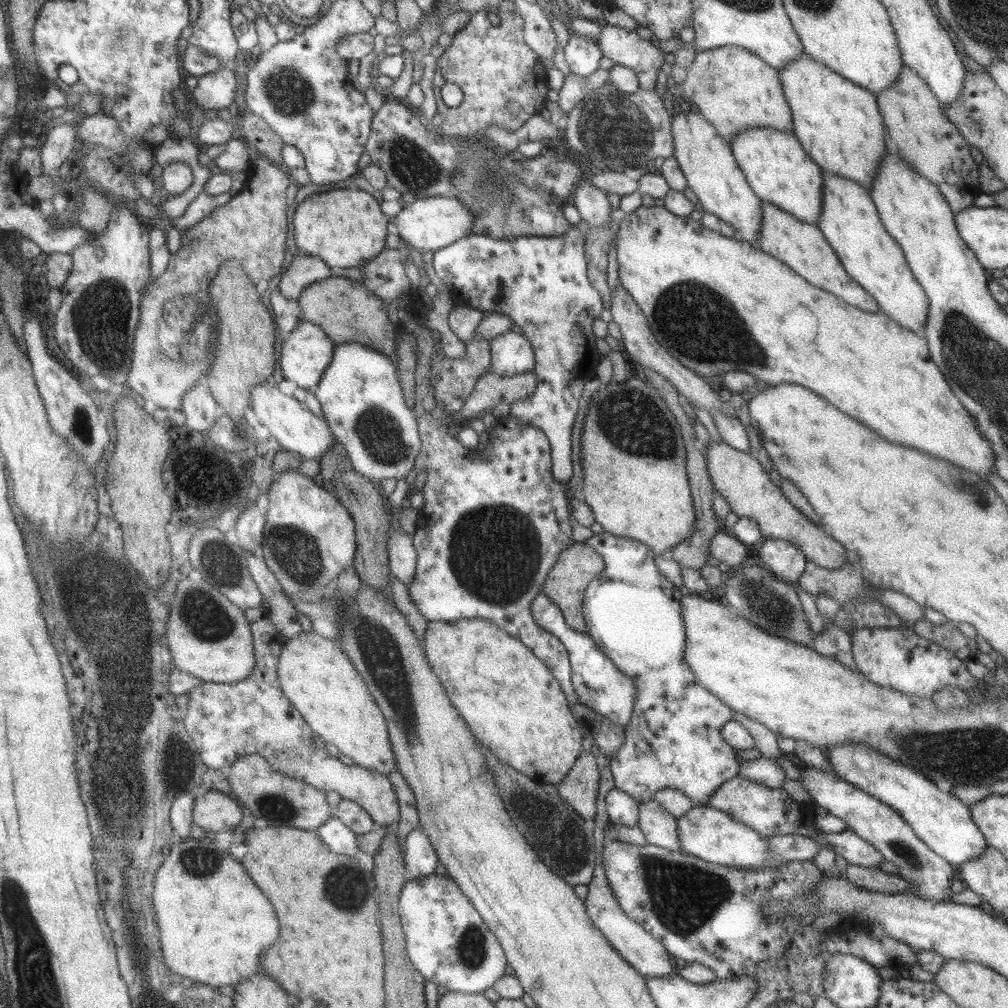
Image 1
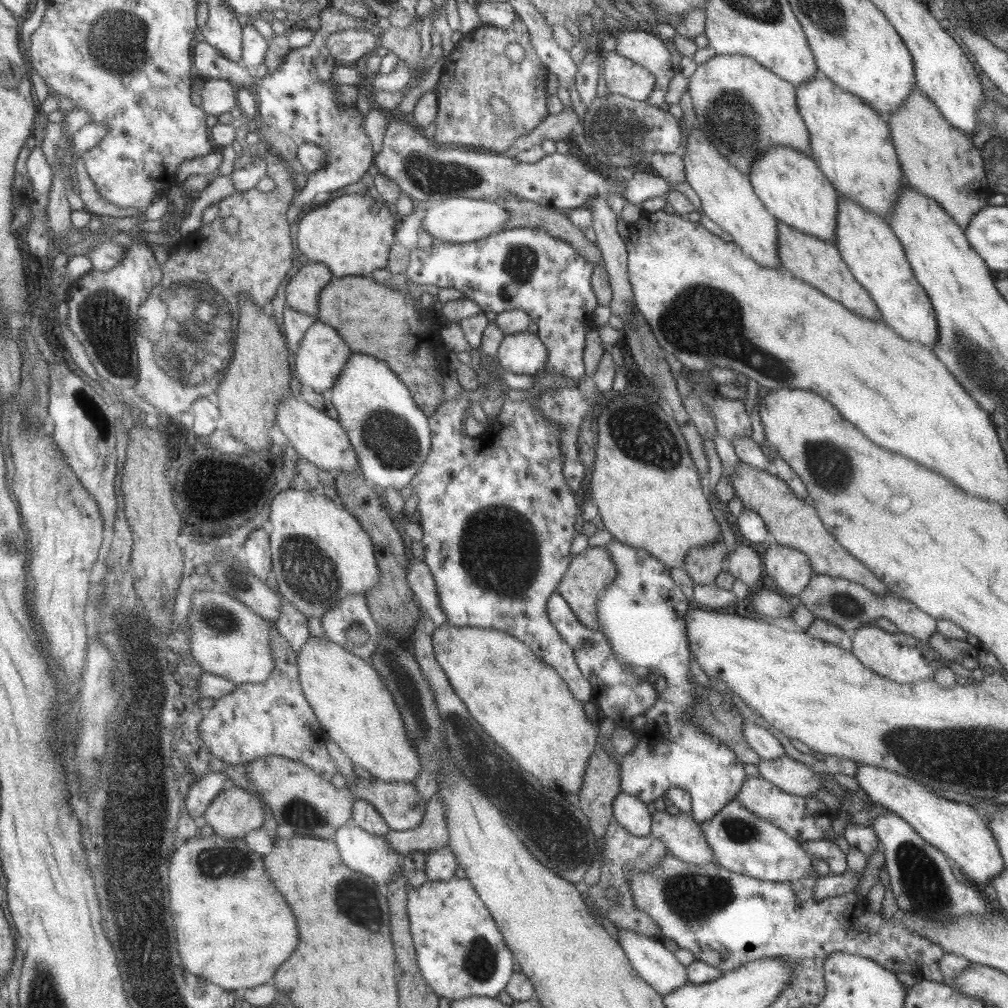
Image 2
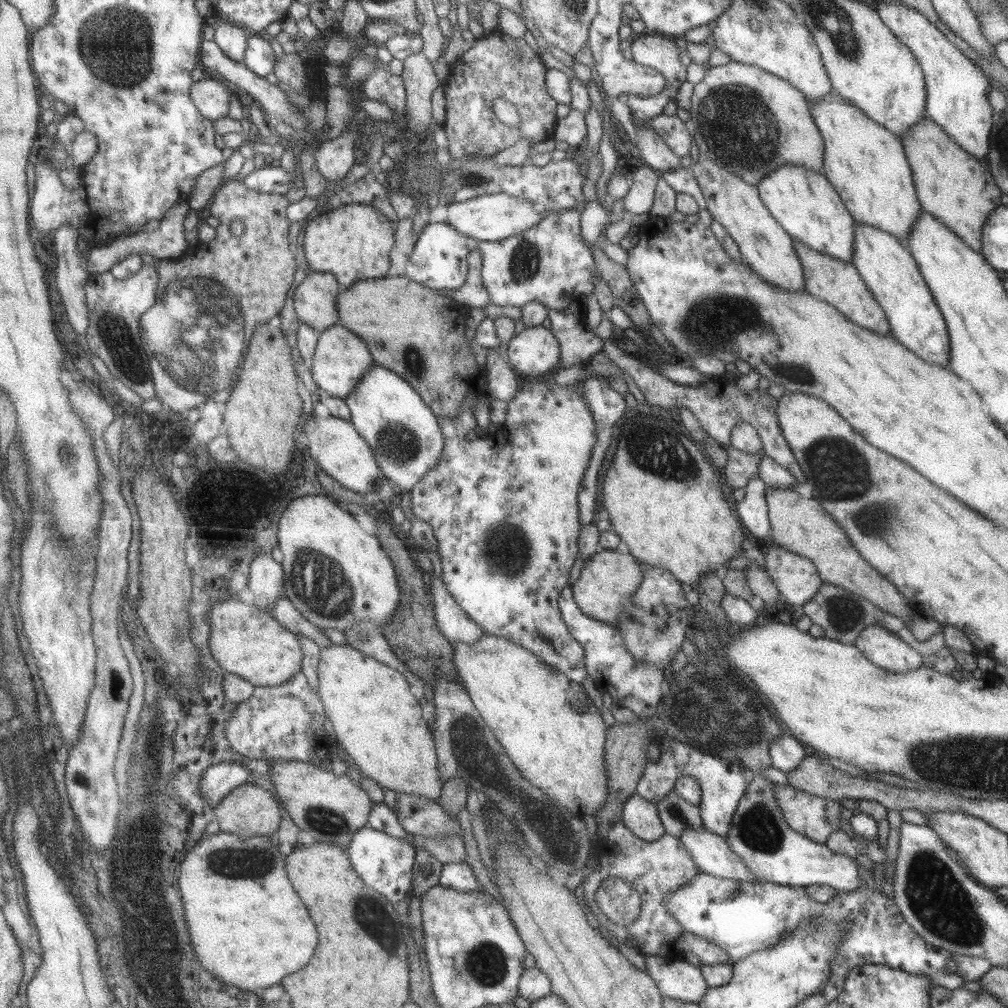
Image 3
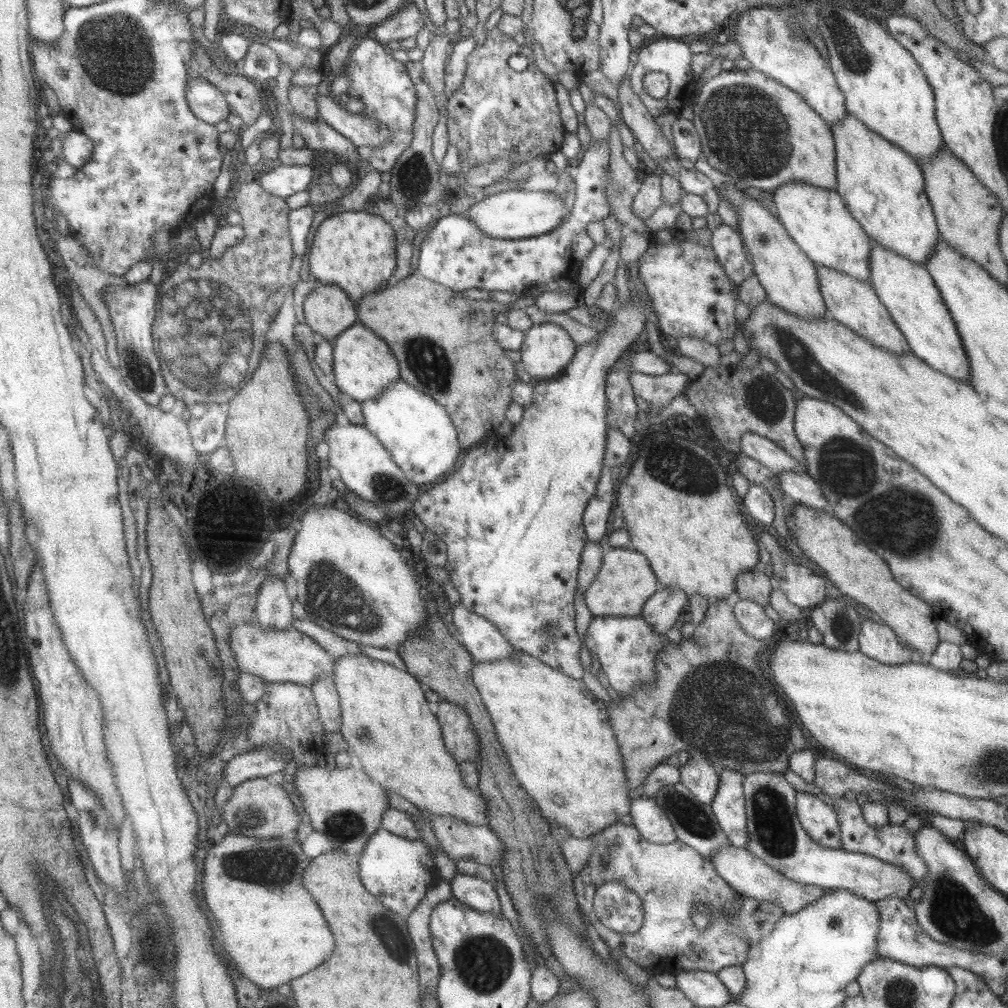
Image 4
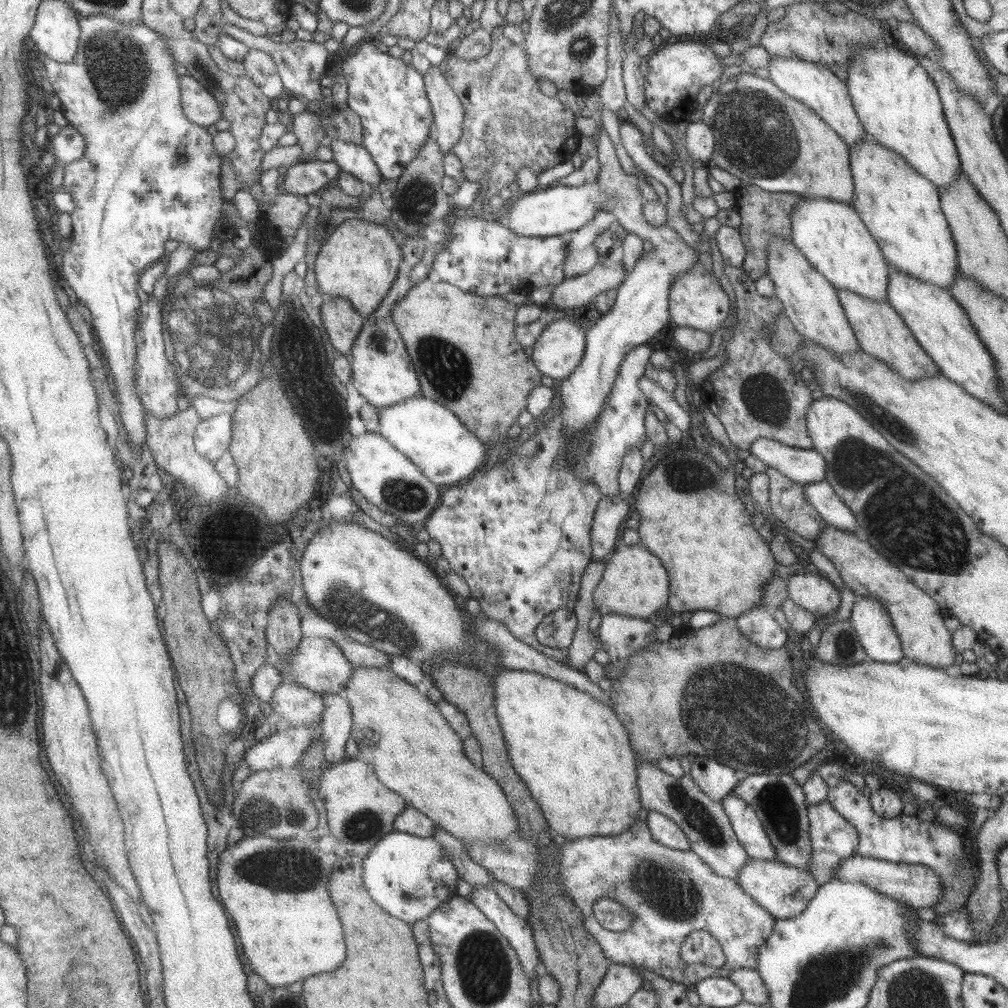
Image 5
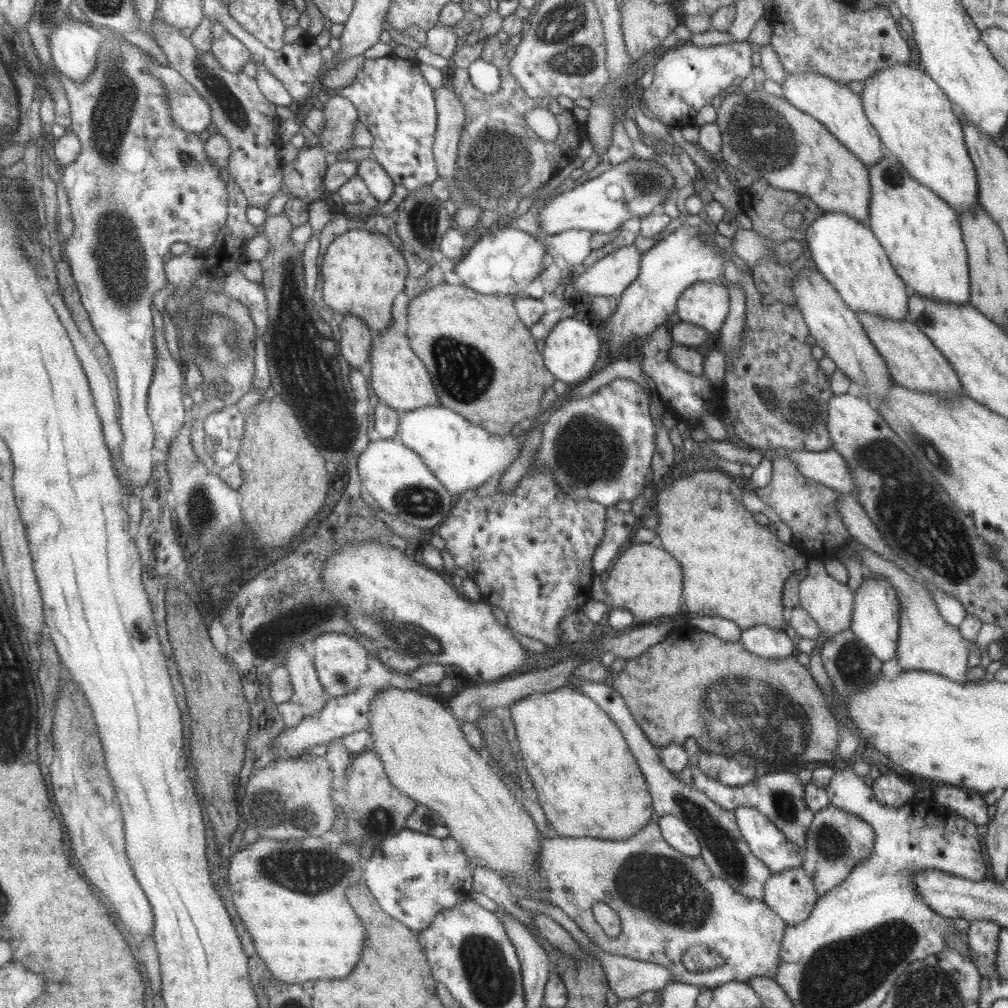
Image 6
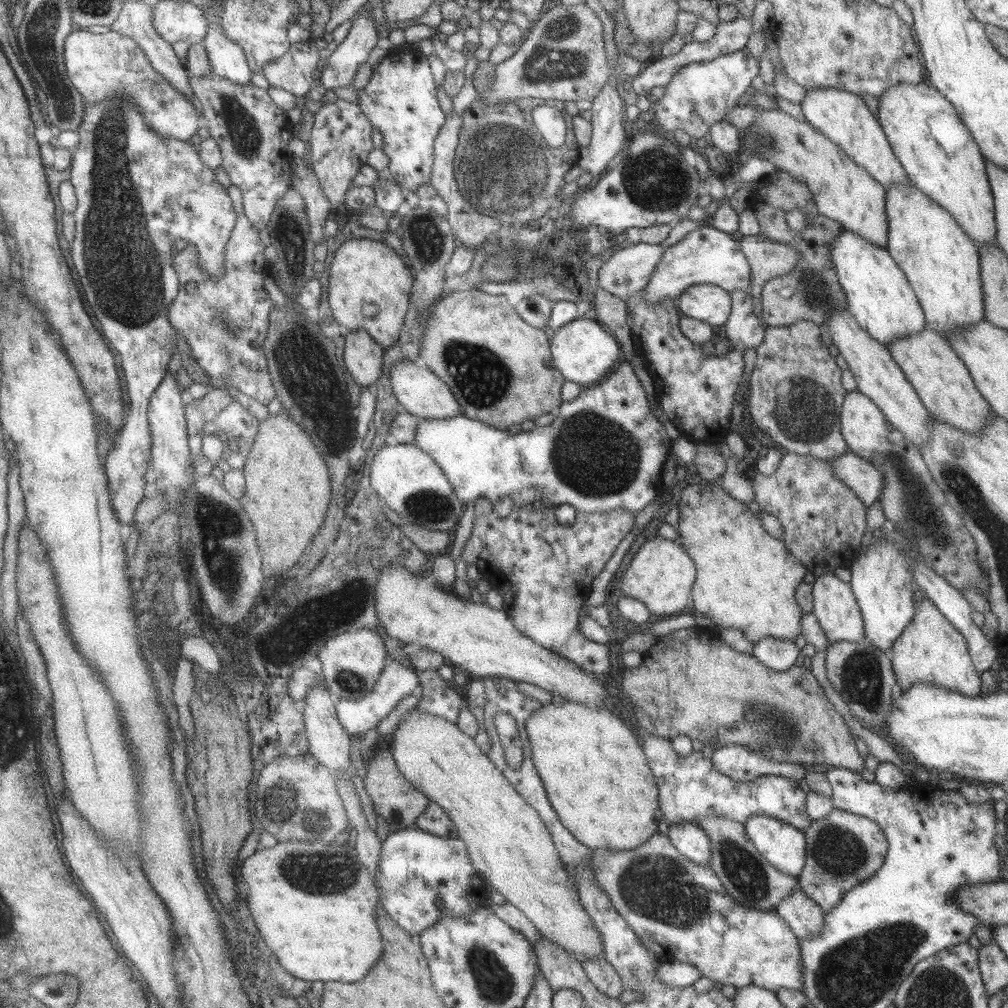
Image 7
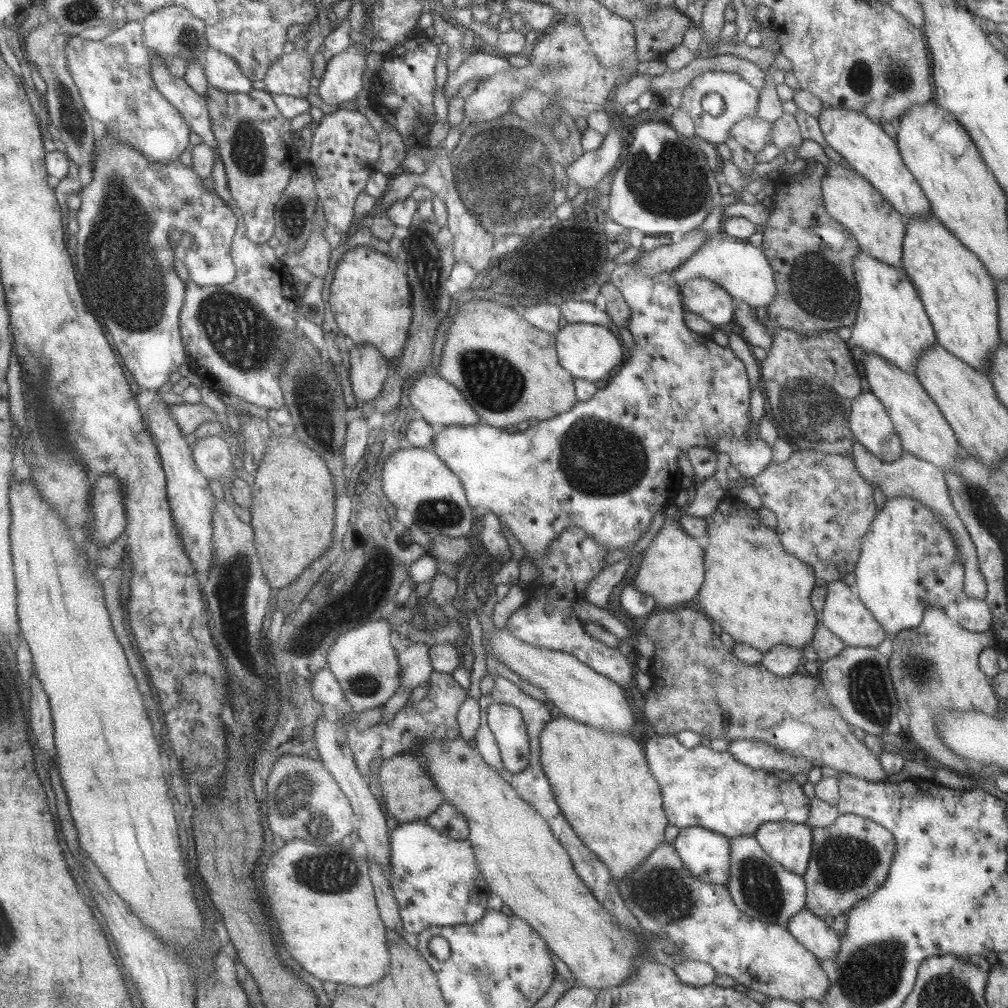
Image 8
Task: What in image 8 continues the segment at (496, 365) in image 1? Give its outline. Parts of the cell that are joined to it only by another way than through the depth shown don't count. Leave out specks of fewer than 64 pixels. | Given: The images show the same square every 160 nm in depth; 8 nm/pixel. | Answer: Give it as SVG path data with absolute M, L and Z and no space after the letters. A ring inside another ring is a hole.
M582 322L567 323L557 330L555 335L559 364L575 379L597 382L597 380L609 376L609 372L623 362L623 348L605 325Z

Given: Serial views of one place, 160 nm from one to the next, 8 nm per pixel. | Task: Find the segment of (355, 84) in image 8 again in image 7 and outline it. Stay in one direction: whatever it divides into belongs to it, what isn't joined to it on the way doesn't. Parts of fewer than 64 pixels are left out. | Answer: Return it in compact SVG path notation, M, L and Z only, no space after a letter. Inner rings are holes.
M363 9L355 18L345 42L332 52L328 65L321 70L321 84L327 89L348 86L355 78L359 66L367 62L371 50L379 42L378 23L368 10Z

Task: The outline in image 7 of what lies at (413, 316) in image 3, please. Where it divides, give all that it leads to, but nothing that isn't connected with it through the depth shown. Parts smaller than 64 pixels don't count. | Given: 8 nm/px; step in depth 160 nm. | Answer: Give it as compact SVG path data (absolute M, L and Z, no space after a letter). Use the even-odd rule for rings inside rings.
M466 286L449 292L434 304L424 324L420 359L433 372L437 372L437 376L441 376L449 388L453 388L453 396L457 396L457 402L461 404L461 415L493 425L493 428L505 428L507 431L511 424L533 421L541 414L555 412L562 401L560 388L565 380L552 363L550 341L545 333L523 322L502 293L491 295L469 288Z

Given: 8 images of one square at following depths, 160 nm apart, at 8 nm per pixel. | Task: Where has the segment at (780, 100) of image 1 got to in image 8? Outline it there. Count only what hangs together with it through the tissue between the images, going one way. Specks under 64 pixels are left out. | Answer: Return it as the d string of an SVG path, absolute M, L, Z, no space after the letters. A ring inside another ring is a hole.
M830 160L826 165L825 174L820 178L820 191L825 212L850 232L863 254L902 268L901 245L902 236L905 234L903 216L869 184L868 180L853 169Z

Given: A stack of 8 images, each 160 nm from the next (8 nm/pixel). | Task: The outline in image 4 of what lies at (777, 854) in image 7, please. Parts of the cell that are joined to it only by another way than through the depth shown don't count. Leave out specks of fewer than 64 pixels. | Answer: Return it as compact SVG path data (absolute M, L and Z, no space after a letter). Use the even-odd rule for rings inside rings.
M725 767L718 768L718 783L710 802L714 819L733 846L746 848L746 823L744 813L744 775Z

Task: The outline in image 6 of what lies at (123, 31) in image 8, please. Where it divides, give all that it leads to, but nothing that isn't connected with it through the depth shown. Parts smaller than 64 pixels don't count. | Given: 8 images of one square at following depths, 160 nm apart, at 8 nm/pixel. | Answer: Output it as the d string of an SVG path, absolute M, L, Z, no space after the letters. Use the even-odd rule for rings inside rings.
M71 16L57 23L49 38L56 68L76 81L86 81L97 66L105 35L89 22L79 22ZM156 58L152 63L154 64L152 71L168 88L173 122L187 132L205 132L213 119L213 110L209 101L176 68L163 66Z

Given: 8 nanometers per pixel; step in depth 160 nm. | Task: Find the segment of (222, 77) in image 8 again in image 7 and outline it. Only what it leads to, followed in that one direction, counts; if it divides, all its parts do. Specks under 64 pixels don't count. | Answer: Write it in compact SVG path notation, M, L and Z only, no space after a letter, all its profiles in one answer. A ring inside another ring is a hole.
M215 4L211 10L206 10L209 20L209 32L203 46L209 52L213 71L219 76L237 81L239 84L251 82L254 70L249 64L245 50L237 42L225 36L223 22L223 4Z

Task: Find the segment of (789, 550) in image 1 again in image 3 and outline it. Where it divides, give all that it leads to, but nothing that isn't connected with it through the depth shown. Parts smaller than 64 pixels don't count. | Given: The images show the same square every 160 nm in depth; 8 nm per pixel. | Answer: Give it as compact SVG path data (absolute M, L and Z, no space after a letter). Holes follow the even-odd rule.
M783 547L769 548L764 570L787 603L801 606L821 586L814 564L804 556Z

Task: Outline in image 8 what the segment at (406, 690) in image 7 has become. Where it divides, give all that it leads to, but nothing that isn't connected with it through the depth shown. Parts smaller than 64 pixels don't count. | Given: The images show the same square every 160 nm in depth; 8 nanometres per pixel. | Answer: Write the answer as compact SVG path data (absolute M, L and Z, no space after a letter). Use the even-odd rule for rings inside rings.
M420 642L411 645L400 654L400 688L412 691L430 682L432 674L436 671L430 657L430 648L429 644Z

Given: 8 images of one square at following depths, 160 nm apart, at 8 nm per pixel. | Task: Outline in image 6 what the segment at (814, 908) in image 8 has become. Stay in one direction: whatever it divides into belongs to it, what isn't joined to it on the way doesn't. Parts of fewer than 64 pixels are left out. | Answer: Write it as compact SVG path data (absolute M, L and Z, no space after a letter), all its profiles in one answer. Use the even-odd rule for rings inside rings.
M828 804L813 813L812 821L806 830L801 865L812 880L818 896L824 895L839 884L849 874L853 865L869 854L873 839L873 828L869 824L836 806Z

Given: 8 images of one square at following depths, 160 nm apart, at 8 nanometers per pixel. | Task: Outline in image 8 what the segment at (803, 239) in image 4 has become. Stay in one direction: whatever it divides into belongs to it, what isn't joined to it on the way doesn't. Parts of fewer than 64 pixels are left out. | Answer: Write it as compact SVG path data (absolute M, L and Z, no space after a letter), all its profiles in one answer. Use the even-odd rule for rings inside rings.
M861 251L857 252L852 267L853 280L857 285L858 307L845 347L849 351L854 346L867 349L902 371L914 375L916 358L923 349L928 349L937 342L921 299L909 277L902 268L875 260Z

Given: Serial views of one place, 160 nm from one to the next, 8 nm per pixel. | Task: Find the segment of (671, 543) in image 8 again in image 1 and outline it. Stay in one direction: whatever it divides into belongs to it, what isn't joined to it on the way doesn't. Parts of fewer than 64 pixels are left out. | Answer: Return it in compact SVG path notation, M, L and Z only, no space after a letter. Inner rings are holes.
M571 543L563 549L557 560L554 560L553 566L546 572L545 584L541 593L551 599L563 615L565 624L575 632L586 632L586 626L581 614L581 603L585 588L590 582L593 582L594 576L600 575L604 569L603 559L594 550L581 543Z

